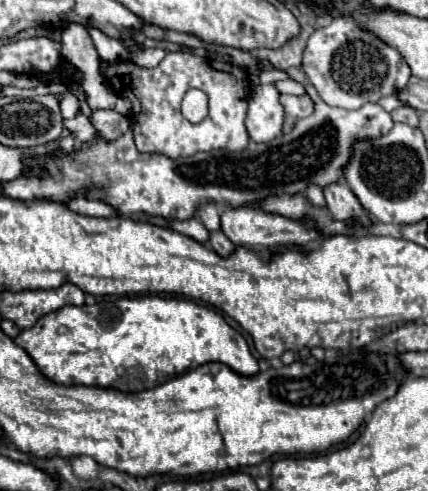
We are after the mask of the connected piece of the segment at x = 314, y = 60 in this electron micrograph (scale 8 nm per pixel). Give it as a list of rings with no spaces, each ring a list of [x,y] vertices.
[[[334,17],[330,25],[316,29],[304,49],[302,69],[318,95],[332,107],[358,109],[364,103],[376,103],[384,95],[404,89],[410,79],[410,69],[400,53],[376,35],[358,29],[352,17]]]

